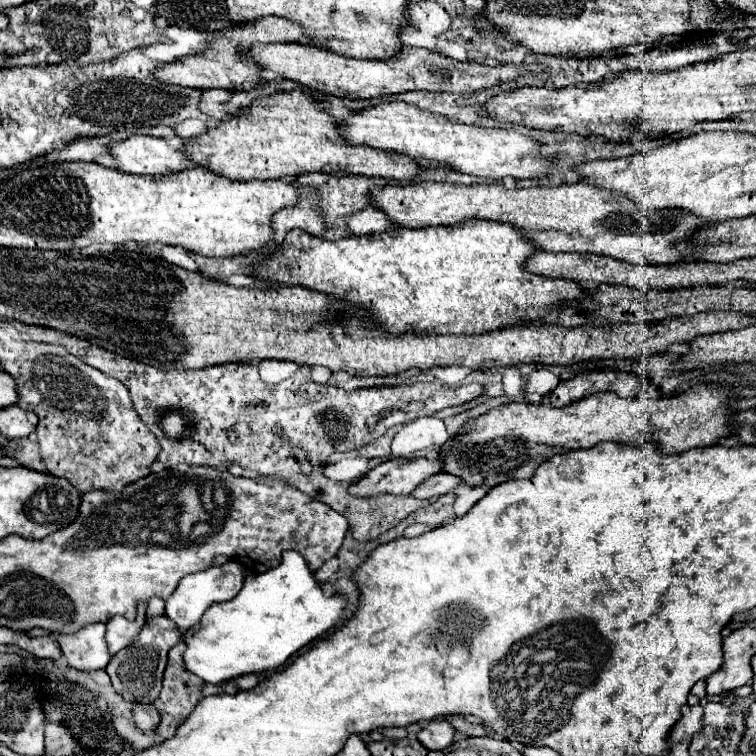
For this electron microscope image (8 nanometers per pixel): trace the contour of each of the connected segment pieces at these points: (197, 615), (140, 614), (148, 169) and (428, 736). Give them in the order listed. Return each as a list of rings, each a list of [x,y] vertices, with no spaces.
[[[228,560],[222,566],[210,566],[208,570],[202,570],[202,572],[196,572],[196,574],[188,574],[188,576],[184,576],[180,580],[180,584],[172,592],[172,596],[168,596],[164,616],[170,618],[178,628],[188,630],[188,628],[192,628],[192,626],[196,626],[200,622],[206,608],[210,608],[216,602],[232,600],[240,592],[242,584],[244,584],[242,566],[238,562],[234,562],[234,560]]]
[[[139,601],[137,603],[137,616],[134,622],[124,620],[122,616],[114,616],[112,620],[106,622],[106,644],[108,644],[108,652],[116,654],[118,650],[126,648],[138,634],[138,630],[142,628],[142,622],[146,622],[147,603]]]
[[[130,136],[126,140],[110,144],[110,156],[116,160],[116,170],[134,176],[174,174],[194,164],[180,148],[168,146],[162,138]]]
[[[432,720],[426,728],[418,732],[420,744],[424,744],[428,750],[444,750],[454,742],[454,728],[446,720]]]

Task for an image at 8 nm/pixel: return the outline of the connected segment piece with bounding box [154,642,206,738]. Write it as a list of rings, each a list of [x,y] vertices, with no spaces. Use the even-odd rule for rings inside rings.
[[[182,642],[170,650],[162,690],[160,696],[154,700],[154,706],[162,718],[158,726],[158,734],[162,738],[172,738],[176,734],[176,728],[184,722],[184,718],[204,698],[206,692],[206,682],[196,680],[196,676],[182,668],[182,652]]]

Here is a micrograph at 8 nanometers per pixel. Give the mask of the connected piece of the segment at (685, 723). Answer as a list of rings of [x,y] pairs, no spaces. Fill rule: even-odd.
[[[684,706],[682,708],[682,718],[674,724],[670,742],[690,742],[692,736],[702,728],[702,706]]]

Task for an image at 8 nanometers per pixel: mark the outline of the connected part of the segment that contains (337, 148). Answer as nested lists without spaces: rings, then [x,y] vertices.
[[[298,90],[276,92],[254,100],[232,120],[220,122],[212,132],[188,138],[184,152],[188,152],[188,158],[196,166],[230,180],[268,180],[300,176],[306,172],[412,180],[420,172],[420,166],[404,154],[374,150],[368,146],[348,146],[342,140],[336,122],[338,120],[318,108],[316,100],[308,94]]]

